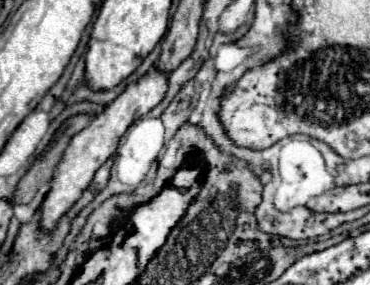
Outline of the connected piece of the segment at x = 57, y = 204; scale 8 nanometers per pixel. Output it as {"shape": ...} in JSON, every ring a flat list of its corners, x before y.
{"shape":[[151,71,147,75,147,79,139,81,139,83,131,83,109,107,103,109,103,113,95,115,91,119,91,123,79,131,69,147,65,149,51,181,49,181,49,189,39,205,39,211,41,211,41,219,39,219,39,227,45,229,45,231,55,231,59,219,73,207,73,203,83,195,83,191,89,187,95,171,117,151,117,145,119,145,119,139,123,137,123,133,127,131,127,127,141,119,143,115,147,115,165,95,167,91,167,79,169,75,167,73,161,73,161,71]]}

